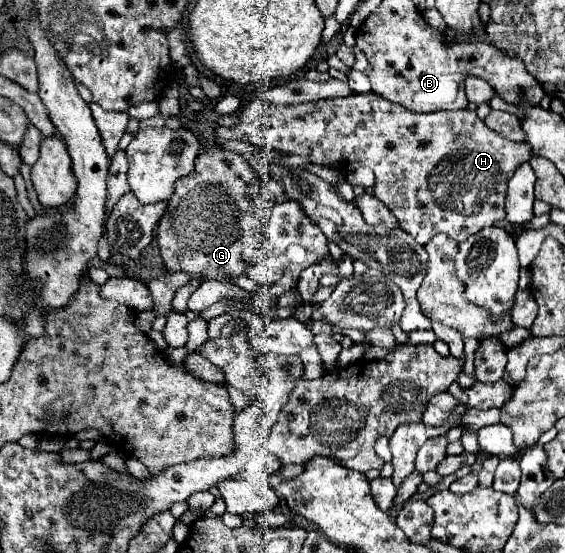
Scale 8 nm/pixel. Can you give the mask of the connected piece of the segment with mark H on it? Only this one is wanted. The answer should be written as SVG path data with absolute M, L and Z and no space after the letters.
M354 93L348 97L322 99L294 107L252 99L240 113L240 125L216 129L220 139L248 141L252 145L270 147L288 155L308 157L310 163L332 167L342 174L359 167L370 167L376 175L376 197L394 213L400 227L408 231L420 245L426 245L436 233L446 233L460 243L480 229L502 221L506 183L514 175L514 169L532 157L532 149L526 143L514 143L494 133L484 125L476 111L468 107L442 113L412 113L376 93Z

